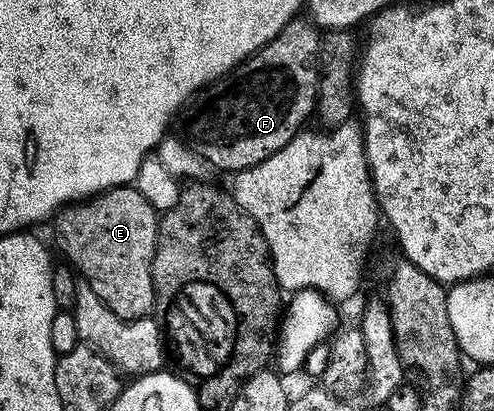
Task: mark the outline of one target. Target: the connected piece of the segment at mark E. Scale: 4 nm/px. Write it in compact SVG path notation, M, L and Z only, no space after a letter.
M136 185L114 186L103 194L88 200L70 204L52 219L53 238L57 246L69 257L69 262L82 274L84 281L117 314L122 316L145 316L155 306L155 283L151 263L157 247L158 211L137 190Z

